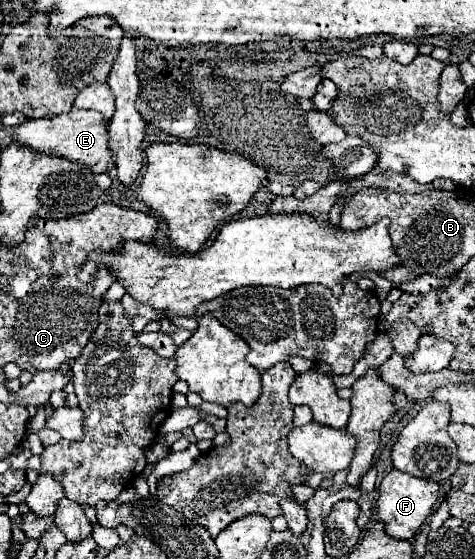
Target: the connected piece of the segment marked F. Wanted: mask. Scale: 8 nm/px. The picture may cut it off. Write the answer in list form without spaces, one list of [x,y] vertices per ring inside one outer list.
[[[392,469],[382,479],[380,489],[378,489],[378,501],[376,501],[378,521],[382,521],[386,525],[386,535],[390,535],[394,539],[410,541],[432,515],[432,507],[434,507],[436,499],[438,499],[438,485],[434,481],[418,479],[408,473],[402,473],[398,469]]]

